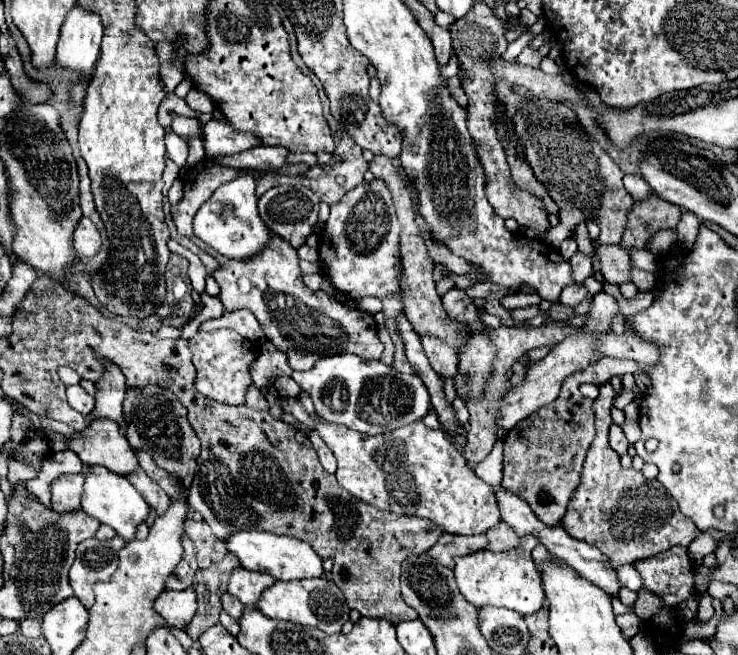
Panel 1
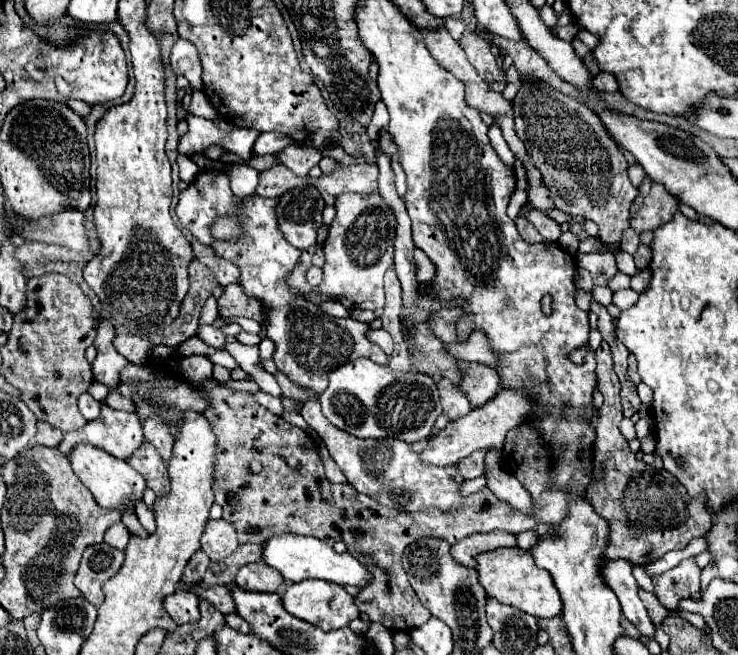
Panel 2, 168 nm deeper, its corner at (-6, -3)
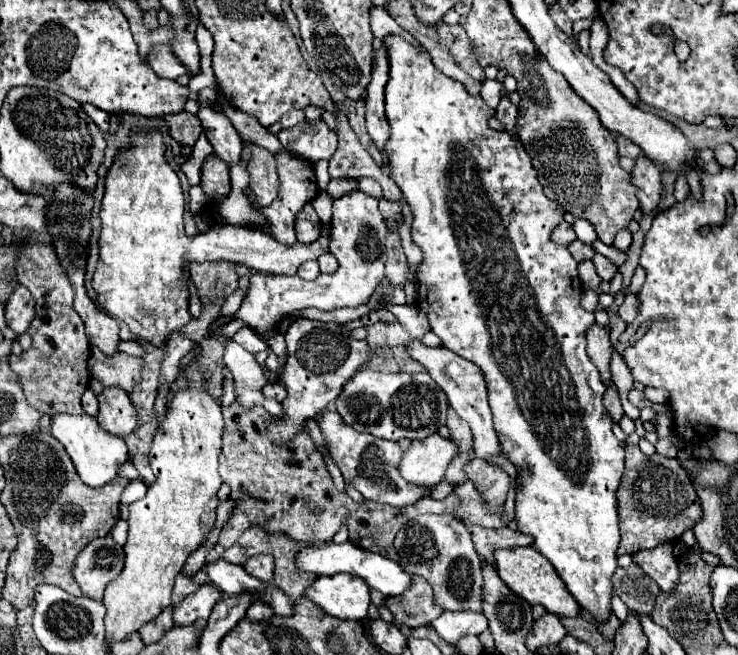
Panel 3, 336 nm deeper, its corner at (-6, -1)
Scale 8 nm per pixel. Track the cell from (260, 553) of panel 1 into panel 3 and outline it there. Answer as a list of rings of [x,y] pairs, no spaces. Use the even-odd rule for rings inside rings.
[[[327,542],[321,546],[317,546],[317,544],[305,546],[303,550],[299,550],[295,554],[295,566],[301,572],[311,572],[317,576],[333,576],[333,574],[341,574],[341,572],[359,576],[367,582],[369,588],[379,590],[383,596],[399,596],[401,592],[405,592],[409,588],[409,574],[397,562],[383,558],[381,554],[367,552],[367,550],[363,550],[351,542],[345,542],[345,544]]]

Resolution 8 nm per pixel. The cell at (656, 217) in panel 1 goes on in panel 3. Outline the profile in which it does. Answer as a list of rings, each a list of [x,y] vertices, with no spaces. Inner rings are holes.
[[[639,156],[635,160],[635,168],[631,172],[631,180],[635,186],[639,186],[639,192],[643,196],[637,196],[639,198],[639,204],[641,204],[641,214],[643,216],[657,216],[657,206],[661,202],[661,168],[651,162],[649,158],[645,156]]]

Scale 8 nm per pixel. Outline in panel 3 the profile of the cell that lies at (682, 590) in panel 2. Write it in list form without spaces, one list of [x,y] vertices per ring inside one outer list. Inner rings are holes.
[[[663,544],[651,550],[641,550],[633,556],[633,562],[639,564],[649,578],[657,582],[661,592],[671,592],[679,584],[679,564],[673,558],[673,544]]]

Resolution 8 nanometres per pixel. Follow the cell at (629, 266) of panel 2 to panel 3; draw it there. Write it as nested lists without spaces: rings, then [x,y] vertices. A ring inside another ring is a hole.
[[[595,240],[595,242],[593,242],[593,248],[595,248],[595,252],[599,252],[599,254],[607,256],[607,258],[617,266],[617,268],[619,268],[619,266],[623,266],[623,264],[625,264],[625,260],[627,260],[627,254],[625,254],[625,252],[617,250],[615,246],[607,246],[607,244],[603,244],[601,240]]]

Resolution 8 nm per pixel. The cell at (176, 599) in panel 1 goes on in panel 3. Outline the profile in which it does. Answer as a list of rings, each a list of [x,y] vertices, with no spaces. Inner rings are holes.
[[[201,586],[197,592],[183,598],[179,606],[173,608],[175,624],[193,624],[197,620],[207,620],[211,608],[221,600],[221,590],[211,586]]]

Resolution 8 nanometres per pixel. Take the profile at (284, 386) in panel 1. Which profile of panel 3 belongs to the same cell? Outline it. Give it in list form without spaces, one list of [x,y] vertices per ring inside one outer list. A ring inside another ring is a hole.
[[[229,340],[223,354],[225,366],[231,370],[235,380],[235,394],[237,400],[243,406],[265,406],[271,414],[283,414],[283,408],[275,400],[267,400],[261,394],[261,388],[269,384],[269,378],[265,376],[265,368],[255,360],[255,354],[247,352],[243,346],[239,346],[235,340]]]

